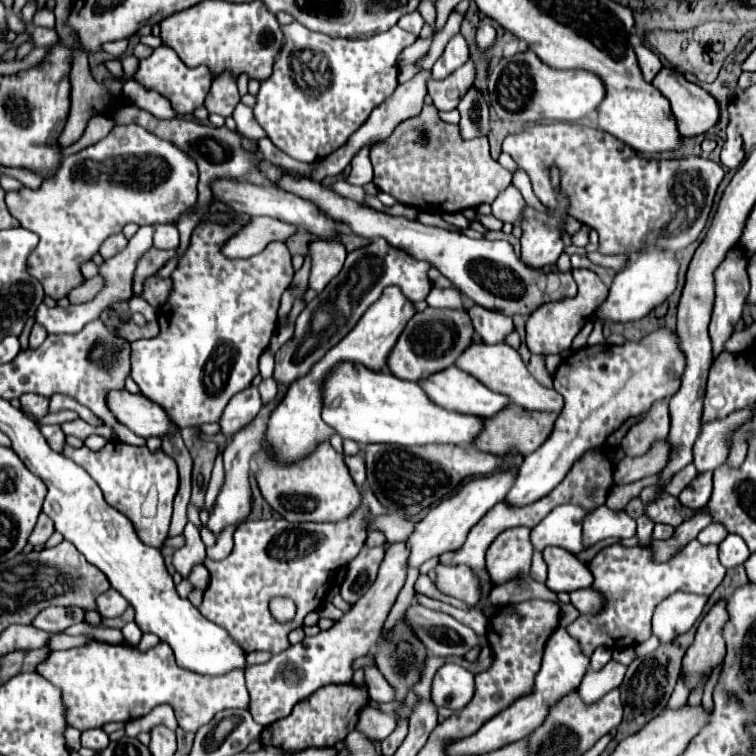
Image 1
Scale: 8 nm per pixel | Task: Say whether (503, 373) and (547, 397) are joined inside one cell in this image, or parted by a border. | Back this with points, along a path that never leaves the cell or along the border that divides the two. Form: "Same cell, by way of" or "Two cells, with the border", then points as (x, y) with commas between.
Same cell, by way of (524, 383)

